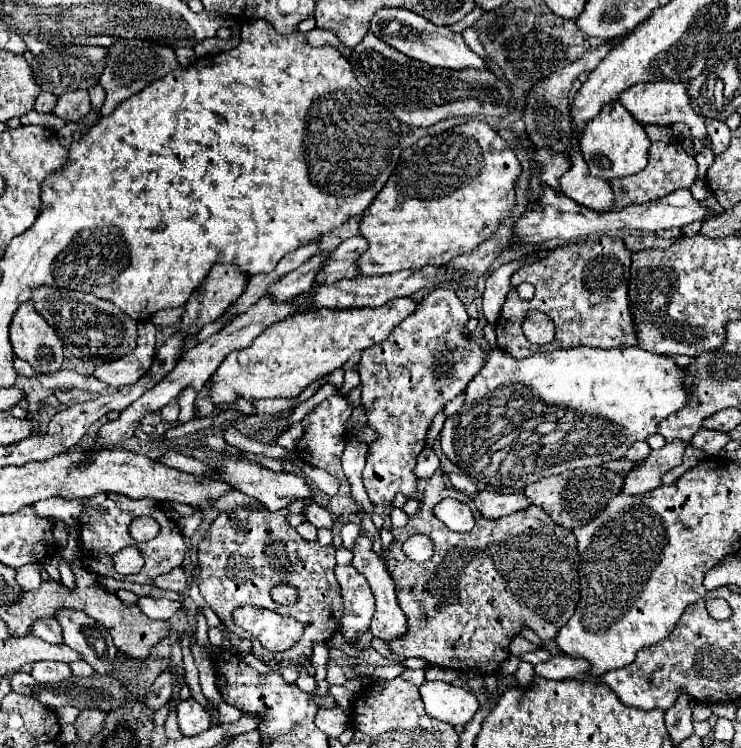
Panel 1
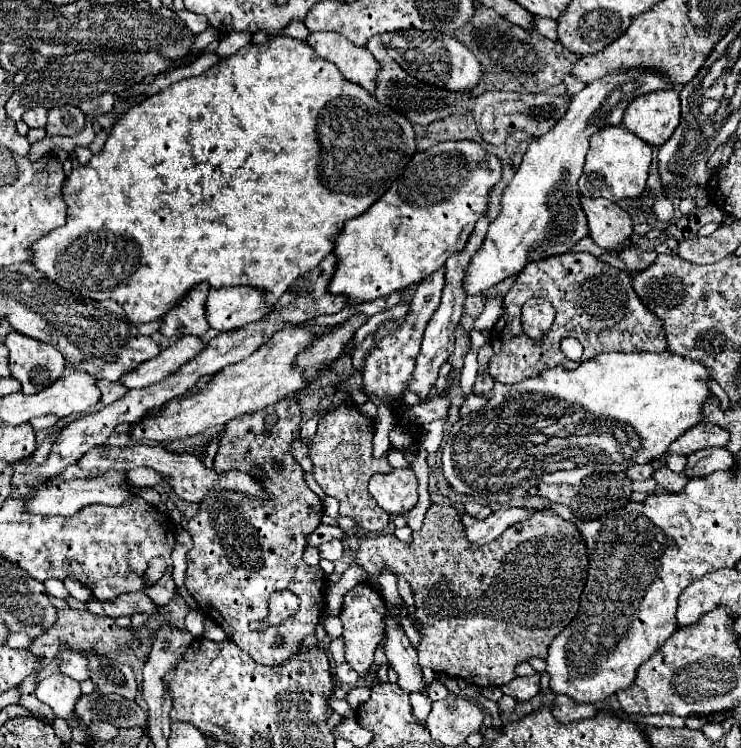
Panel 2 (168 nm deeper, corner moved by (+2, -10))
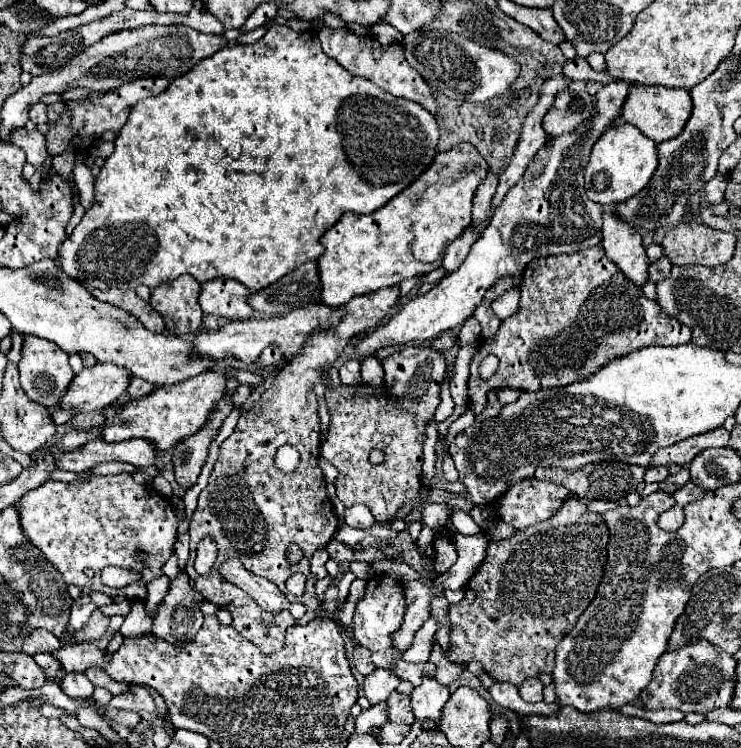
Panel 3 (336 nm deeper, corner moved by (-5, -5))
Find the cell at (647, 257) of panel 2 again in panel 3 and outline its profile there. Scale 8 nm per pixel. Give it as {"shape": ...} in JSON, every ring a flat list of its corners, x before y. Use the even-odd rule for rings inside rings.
{"shape":[[666,256,660,258,658,262,652,262,650,264,650,282,658,284,660,280,664,280,664,278,670,276,670,270,672,270,672,264,670,264,670,260]]}

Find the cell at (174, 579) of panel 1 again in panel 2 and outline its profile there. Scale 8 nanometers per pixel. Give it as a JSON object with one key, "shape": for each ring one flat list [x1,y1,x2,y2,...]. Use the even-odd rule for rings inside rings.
{"shape":[[145,591,139,593,123,593,115,599,103,601,97,597,91,597,85,601,85,609,93,615,105,615,105,617,121,617,121,615,135,615,135,613,147,613,155,615,157,605,151,601,151,597]]}

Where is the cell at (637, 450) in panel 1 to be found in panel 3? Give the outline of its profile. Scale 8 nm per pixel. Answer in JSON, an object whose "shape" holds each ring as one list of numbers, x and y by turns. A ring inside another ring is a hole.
{"shape":[[654,466,646,470,646,482,662,482,668,476,668,466]]}

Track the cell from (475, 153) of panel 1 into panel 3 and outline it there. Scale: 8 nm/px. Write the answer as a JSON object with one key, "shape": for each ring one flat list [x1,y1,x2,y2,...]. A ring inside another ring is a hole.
{"shape":[[462,144,450,152,440,152,430,170,382,210,372,214,346,212,320,238,324,246,324,254,316,260,322,282,320,300,328,306,342,306,354,296,396,286,402,280,438,268,446,246,472,222,474,190,486,170,488,164,474,146]]}

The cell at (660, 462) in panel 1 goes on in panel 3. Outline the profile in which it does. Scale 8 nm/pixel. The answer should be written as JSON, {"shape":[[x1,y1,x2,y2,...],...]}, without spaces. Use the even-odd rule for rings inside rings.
{"shape":[[688,482,686,486,682,486,682,488,678,490,678,494,676,494,674,498,676,498,676,502,678,502,680,506,686,506,686,504,690,504,690,502,700,500,702,496,704,496,704,490,702,490,700,486,696,486,694,482]]}

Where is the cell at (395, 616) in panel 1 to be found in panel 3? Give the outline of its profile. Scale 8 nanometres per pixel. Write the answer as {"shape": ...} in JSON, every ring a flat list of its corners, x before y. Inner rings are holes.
{"shape":[[426,678,422,686,414,688,412,692,412,712,414,718,422,724,426,732,434,732,440,728,442,708,450,698,450,690,434,678]]}

